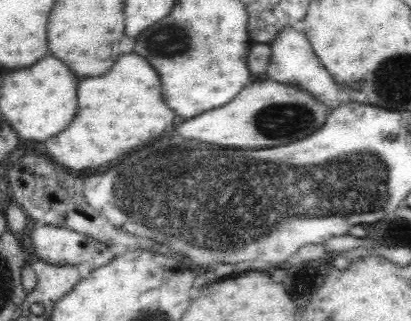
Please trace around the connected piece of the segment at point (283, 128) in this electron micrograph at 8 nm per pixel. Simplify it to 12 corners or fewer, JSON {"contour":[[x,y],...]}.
{"contour":[[252,82],[184,120],[188,140],[256,150],[324,126],[308,90]]}

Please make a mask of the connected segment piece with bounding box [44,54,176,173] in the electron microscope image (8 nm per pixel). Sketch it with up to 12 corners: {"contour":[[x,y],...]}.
{"contour":[[138,54],[81,78],[78,111],[46,140],[68,172],[162,136],[176,114]]}

